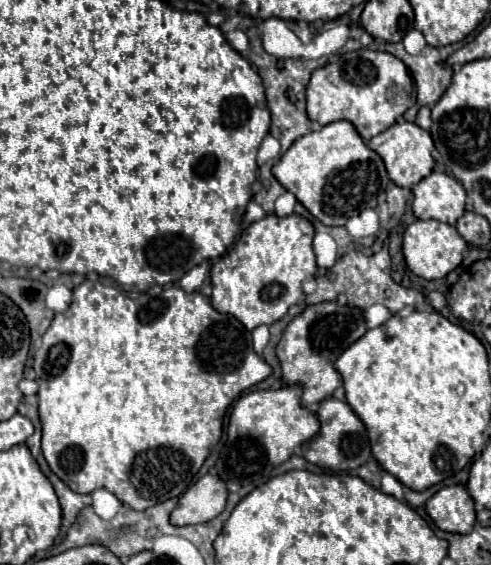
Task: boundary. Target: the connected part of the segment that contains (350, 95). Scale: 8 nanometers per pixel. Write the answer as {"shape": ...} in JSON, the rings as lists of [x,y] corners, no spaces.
{"shape":[[[358,50],[342,56],[342,62],[330,62],[312,72],[306,88],[306,110],[310,120],[322,126],[348,120],[354,124],[364,142],[390,128],[408,108],[416,104],[414,82],[402,60],[388,52]]]}

